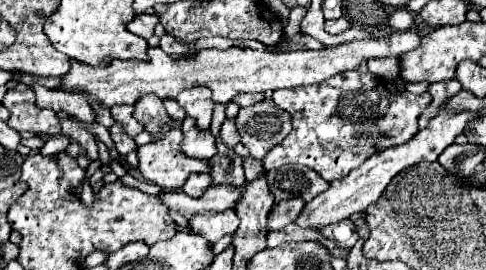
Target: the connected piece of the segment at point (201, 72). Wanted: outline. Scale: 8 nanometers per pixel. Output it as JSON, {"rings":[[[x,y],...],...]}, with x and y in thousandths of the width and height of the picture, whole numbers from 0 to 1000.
{"rings":[[[854,115],[805,122],[800,137],[780,144],[747,144],[718,152],[693,174],[673,174],[665,189],[599,189],[599,196],[562,196],[562,189],[521,189],[508,174],[471,174],[463,189],[451,181],[418,181],[401,204],[401,219],[368,219],[356,226],[331,174],[307,181],[302,233],[261,233],[261,226],[228,226],[220,248],[183,248],[163,226],[146,226],[146,263],[126,293],[138,330],[171,330],[163,344],[187,344],[212,374],[216,396],[233,389],[278,389],[290,359],[315,344],[327,367],[360,367],[377,330],[393,330],[405,315],[430,322],[438,337],[438,374],[467,389],[488,344],[529,344],[529,337],[566,337],[595,330],[619,315],[660,307],[693,270],[739,248],[743,226],[767,211],[825,211],[837,189],[862,174],[866,137]]]}

